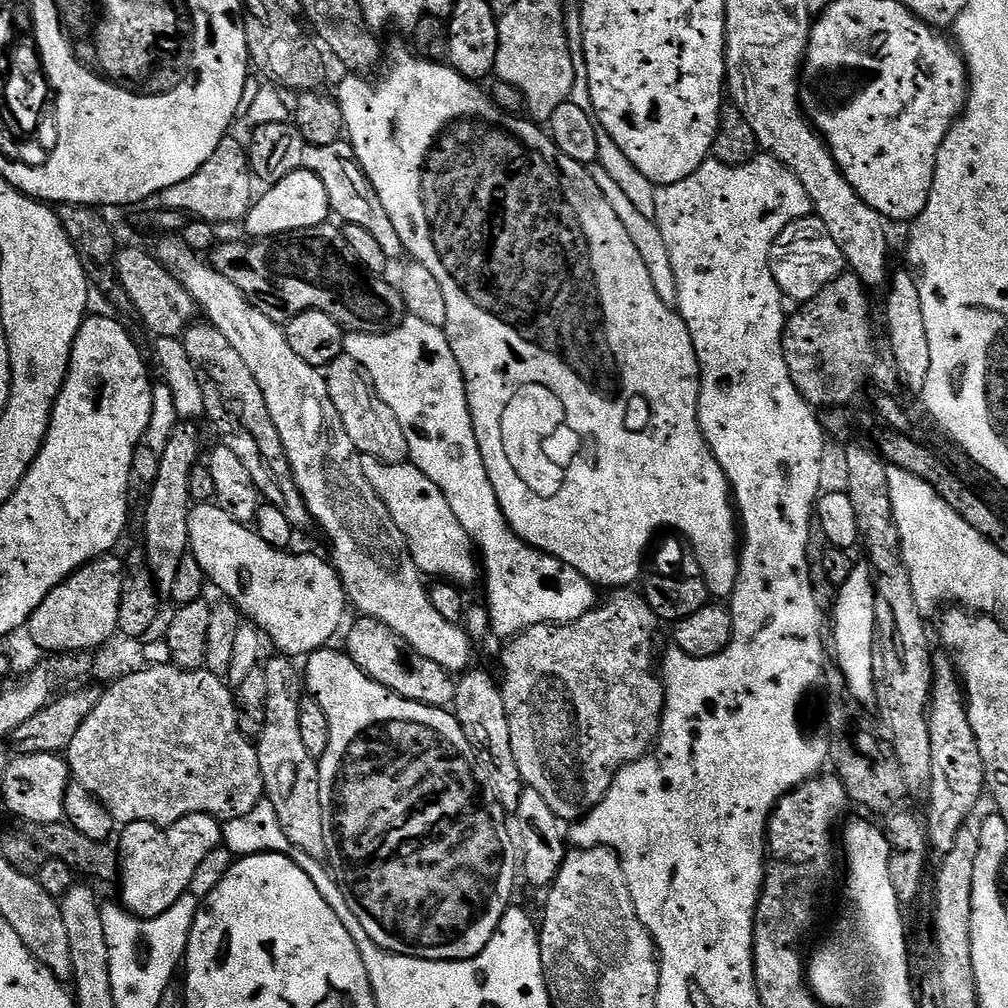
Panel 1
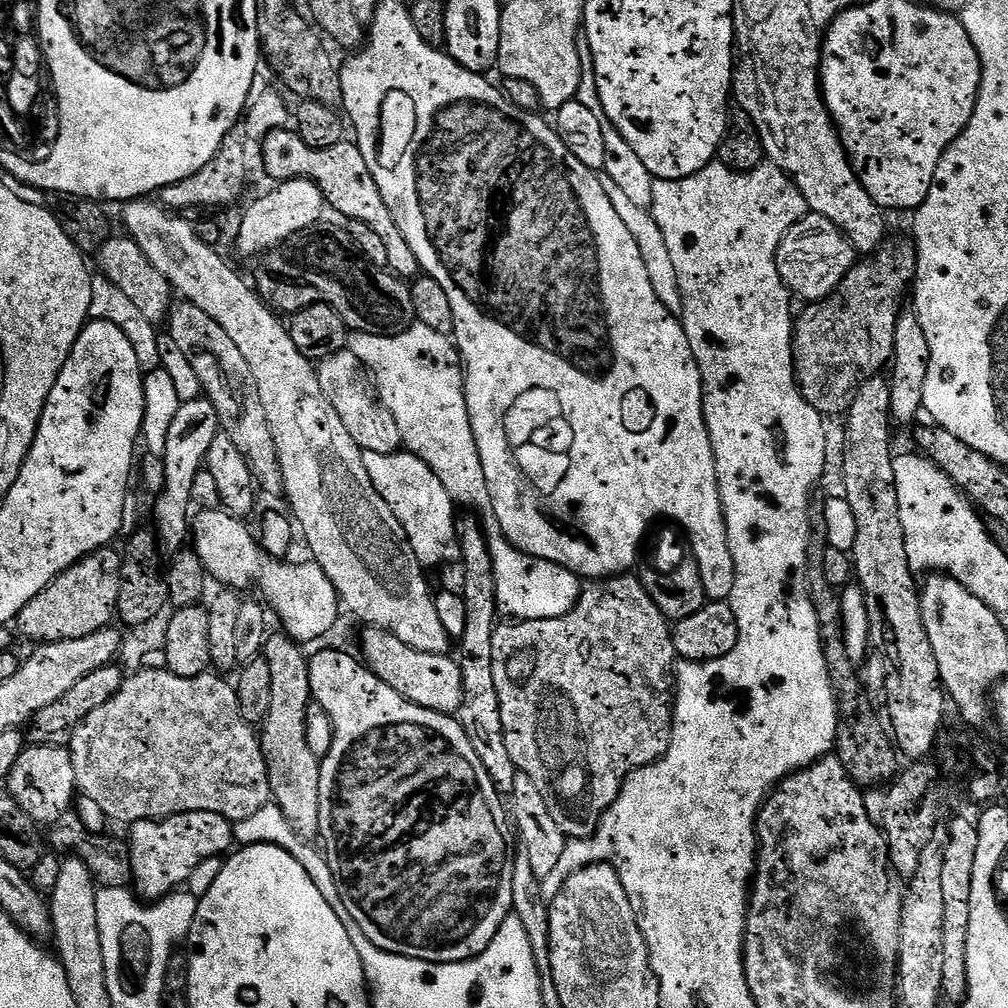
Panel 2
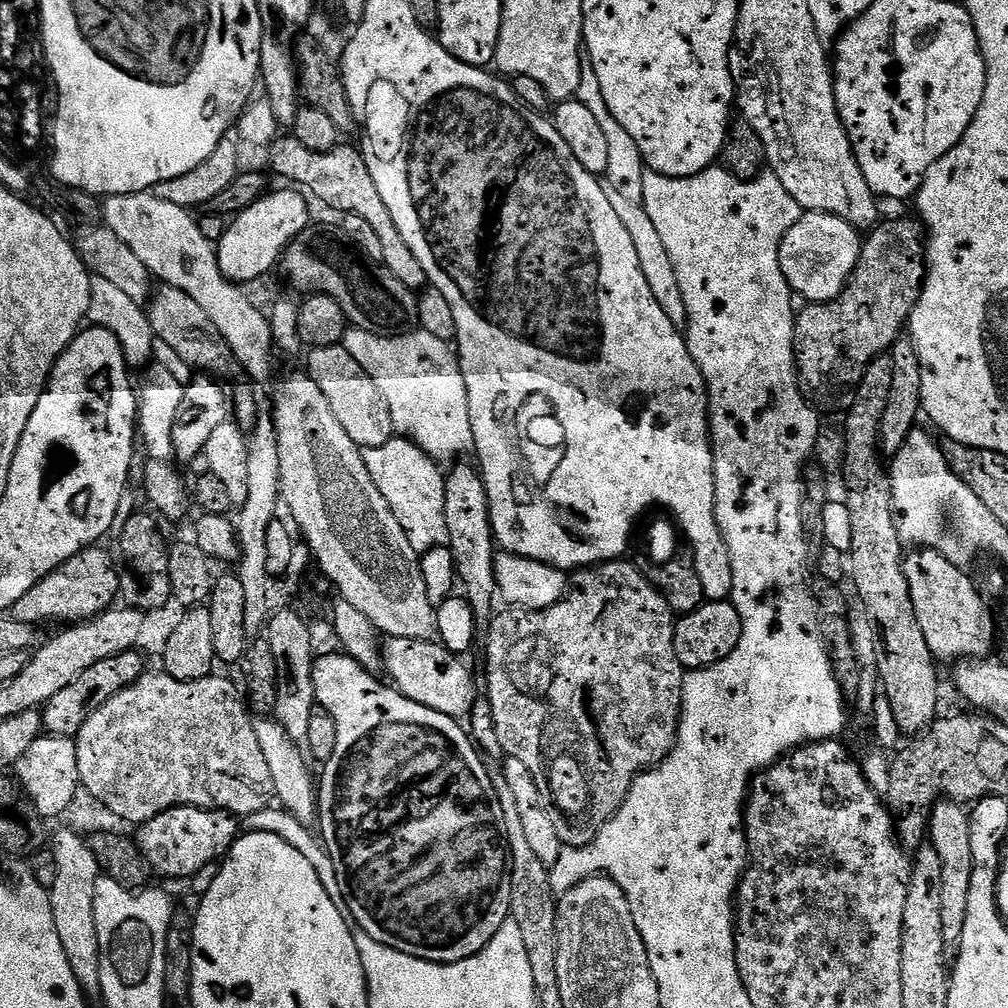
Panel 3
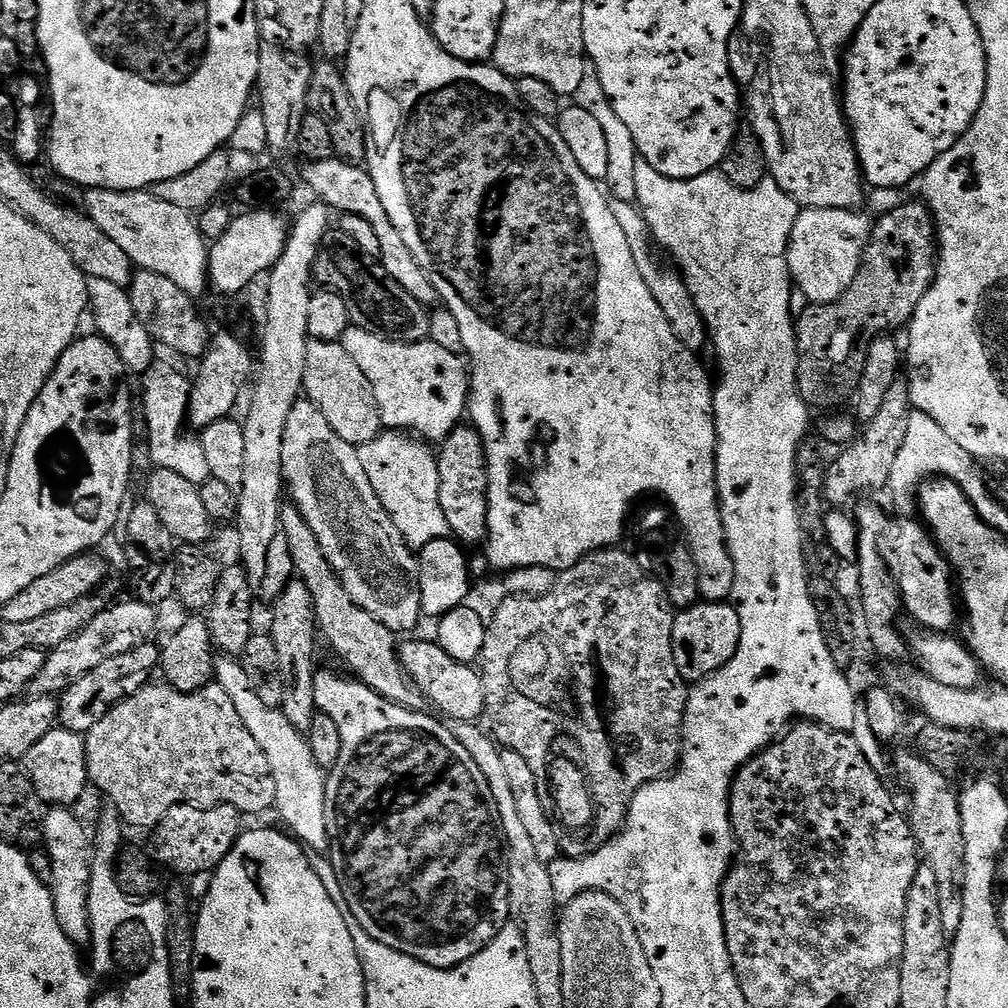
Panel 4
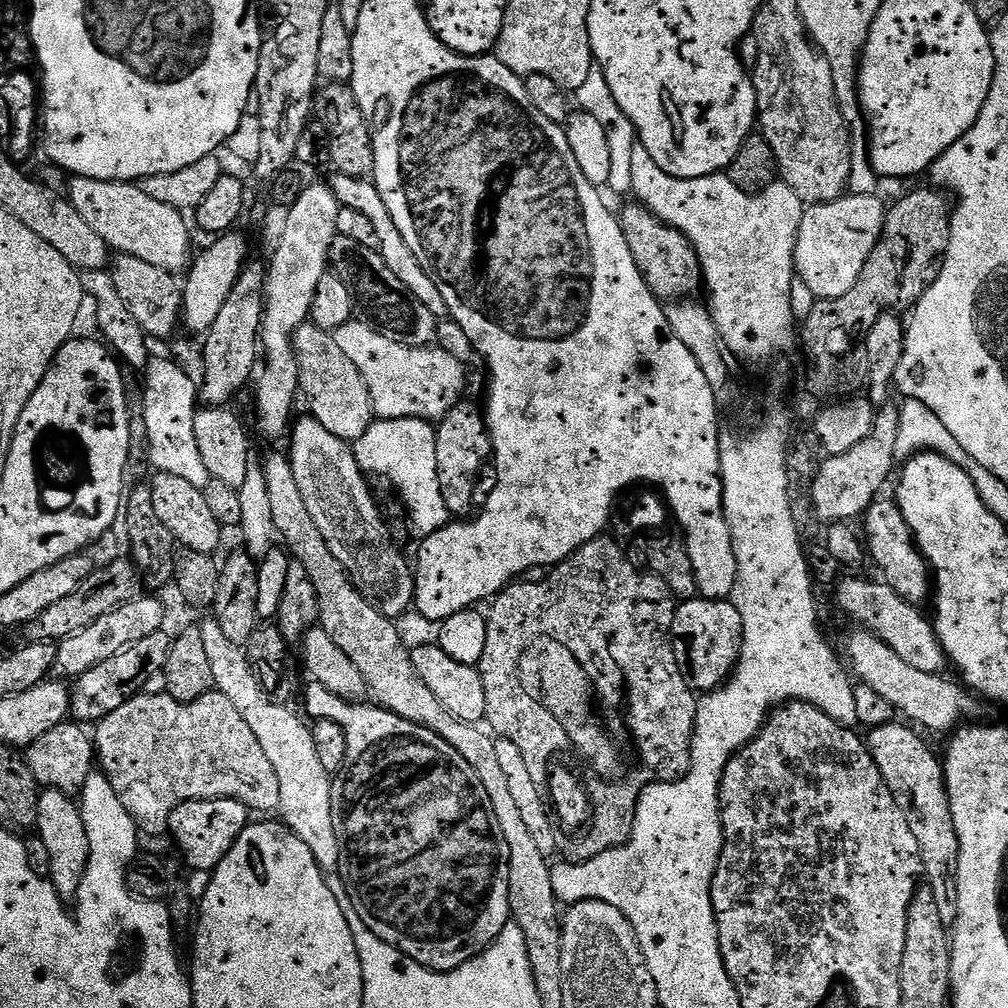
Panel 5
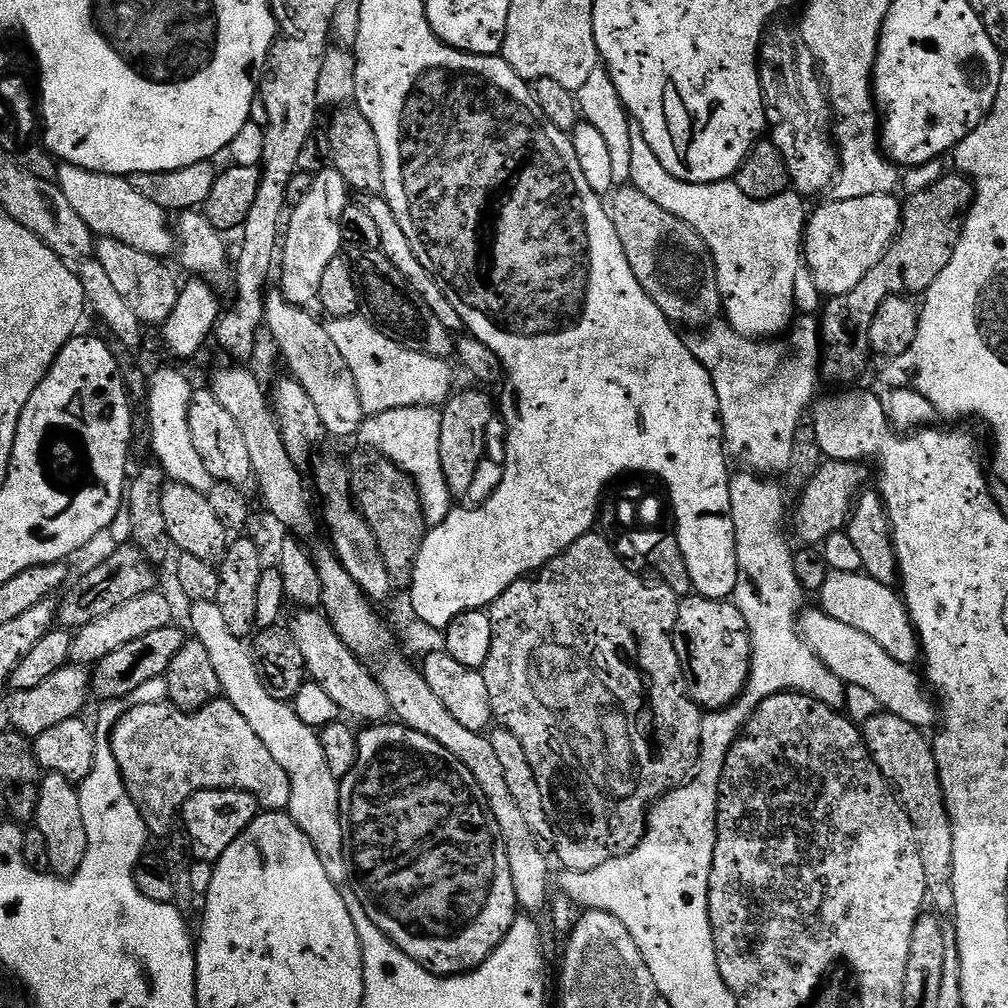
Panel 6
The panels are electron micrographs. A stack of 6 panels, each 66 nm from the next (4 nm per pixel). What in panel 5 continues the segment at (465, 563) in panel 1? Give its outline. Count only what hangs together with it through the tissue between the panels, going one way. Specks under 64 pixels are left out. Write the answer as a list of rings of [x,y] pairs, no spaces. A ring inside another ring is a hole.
[[[398,418],[377,419],[352,444],[352,452],[360,469],[389,480],[396,487],[408,516],[421,537],[442,530],[450,522],[450,513],[438,486],[438,454],[436,453],[436,428],[427,420]]]

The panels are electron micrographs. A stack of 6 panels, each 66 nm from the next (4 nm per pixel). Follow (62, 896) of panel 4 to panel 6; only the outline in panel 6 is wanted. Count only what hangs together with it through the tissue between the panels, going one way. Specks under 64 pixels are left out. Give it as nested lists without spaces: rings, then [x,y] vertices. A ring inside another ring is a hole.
[[[57,772],[47,773],[39,781],[36,793],[36,815],[34,826],[46,838],[46,850],[50,850],[51,871],[57,877],[67,878],[82,866],[86,854],[86,817],[80,808],[80,794],[77,785]]]

